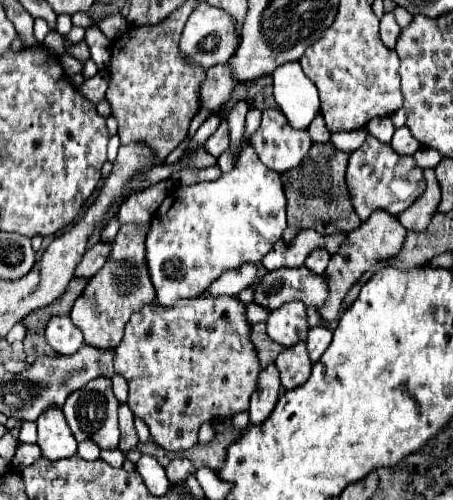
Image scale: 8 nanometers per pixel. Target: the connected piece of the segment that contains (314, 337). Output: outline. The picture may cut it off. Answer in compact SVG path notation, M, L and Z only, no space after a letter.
M315 326L315 328L309 330L305 344L307 344L307 350L309 350L311 364L317 364L321 354L327 350L327 346L331 344L331 336L333 336L333 332L325 326Z

